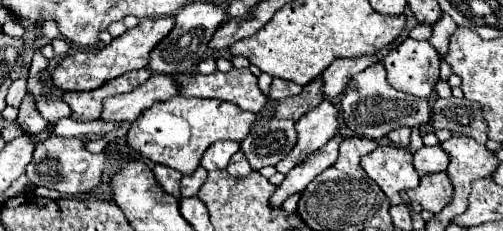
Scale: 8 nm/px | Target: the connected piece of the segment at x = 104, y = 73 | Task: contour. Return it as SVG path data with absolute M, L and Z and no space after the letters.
M172 17L166 19L152 19L152 21L140 21L134 29L128 29L124 35L112 39L110 45L102 47L100 51L76 51L72 55L66 55L52 71L52 85L56 91L66 93L66 91L92 91L102 87L106 81L116 79L124 73L136 71L146 67L148 63L148 53L156 43L168 35L172 29Z

